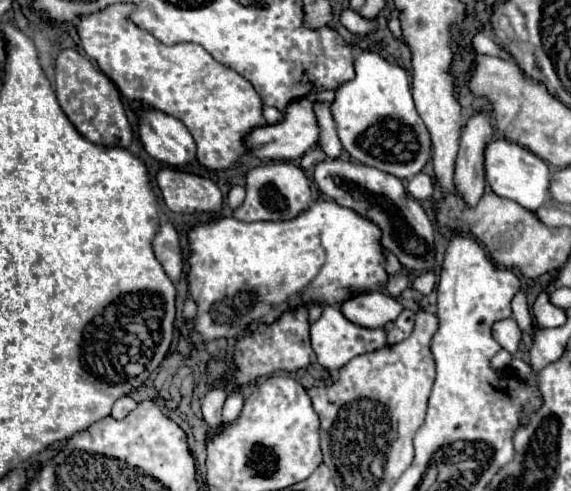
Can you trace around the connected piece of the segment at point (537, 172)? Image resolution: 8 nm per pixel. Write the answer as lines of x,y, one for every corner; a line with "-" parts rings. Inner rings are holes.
507,140
489,142
485,148
485,176
487,176
487,184
497,196
509,198
527,210
537,210
547,204
549,182
551,182
549,166
539,156
531,154
519,144

